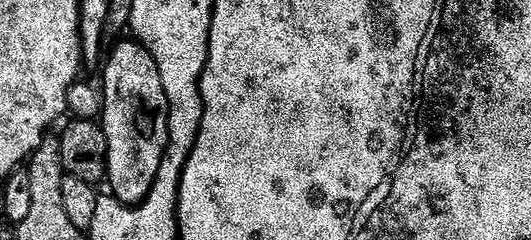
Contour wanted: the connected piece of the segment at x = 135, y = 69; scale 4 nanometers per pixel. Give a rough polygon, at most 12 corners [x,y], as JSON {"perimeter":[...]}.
{"perimeter":[[134,39],[101,82],[105,181],[147,198],[169,143],[153,55]]}

